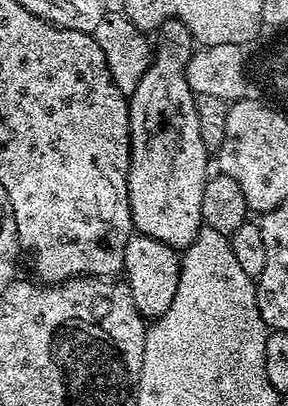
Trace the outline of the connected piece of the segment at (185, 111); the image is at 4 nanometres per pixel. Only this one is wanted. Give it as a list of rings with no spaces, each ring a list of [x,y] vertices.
[[[167,18],[160,23],[158,33],[160,39],[155,39],[154,42],[155,57],[128,98],[132,137],[132,155],[128,165],[128,199],[132,209],[132,225],[139,233],[148,234],[173,248],[187,248],[202,228],[201,198],[210,177],[208,150],[204,147],[200,114],[196,111],[197,99],[184,75],[188,61],[192,59],[194,39],[190,28],[186,28],[181,18]]]

